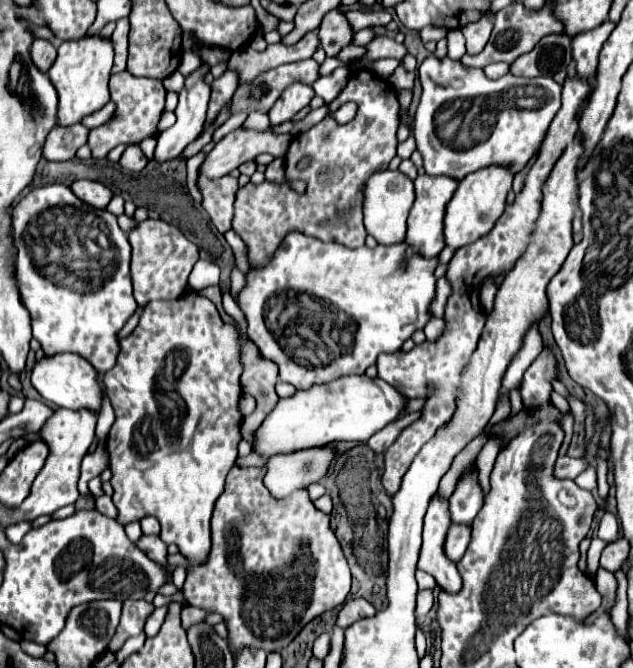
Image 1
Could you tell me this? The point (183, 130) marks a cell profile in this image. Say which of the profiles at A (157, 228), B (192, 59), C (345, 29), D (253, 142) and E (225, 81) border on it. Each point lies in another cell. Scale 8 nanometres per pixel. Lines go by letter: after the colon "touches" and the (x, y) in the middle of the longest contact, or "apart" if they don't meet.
A: apart
B: touches (195, 69)
C: apart
D: apart
E: touches (207, 105)

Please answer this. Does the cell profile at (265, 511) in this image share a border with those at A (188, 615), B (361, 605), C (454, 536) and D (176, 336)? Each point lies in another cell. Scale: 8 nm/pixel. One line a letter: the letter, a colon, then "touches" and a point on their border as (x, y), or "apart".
A: touches (197, 607)
B: touches (342, 604)
C: apart
D: touches (209, 525)

